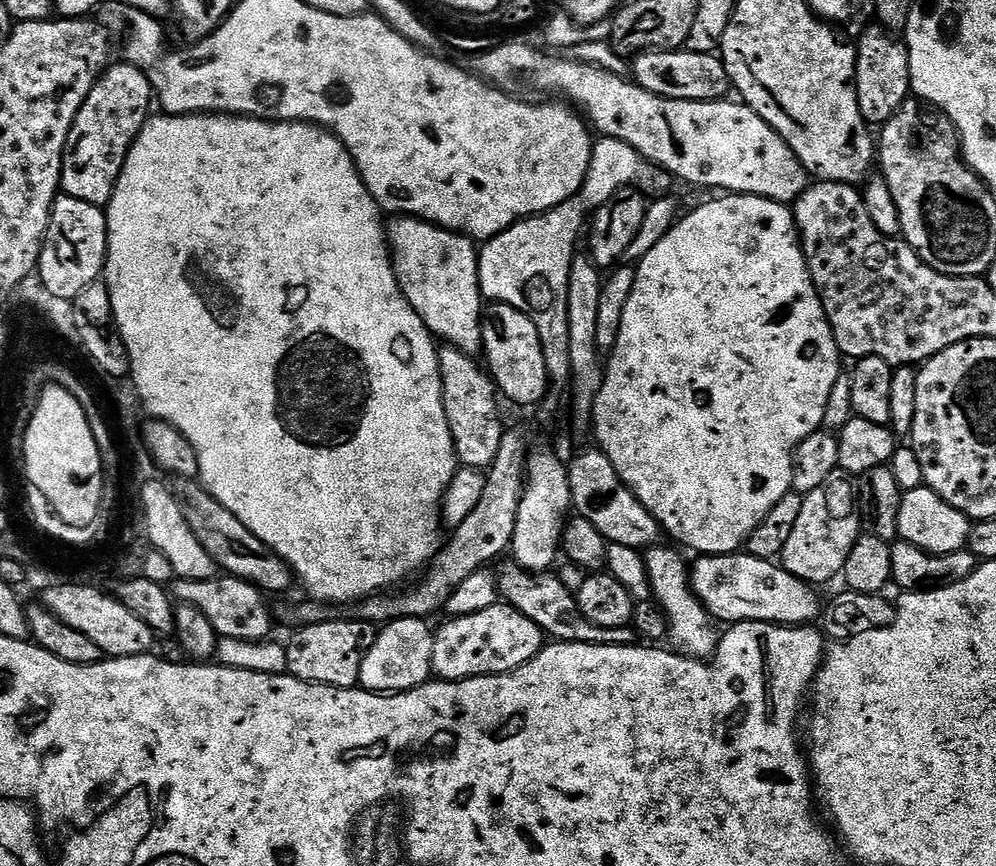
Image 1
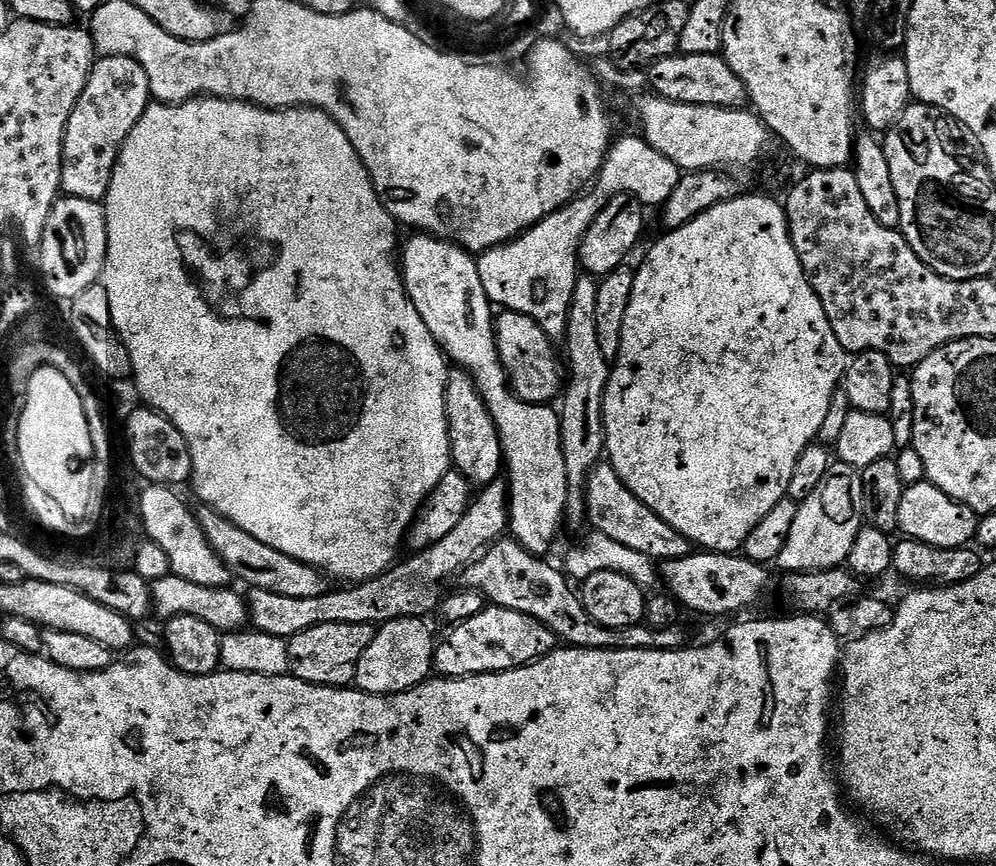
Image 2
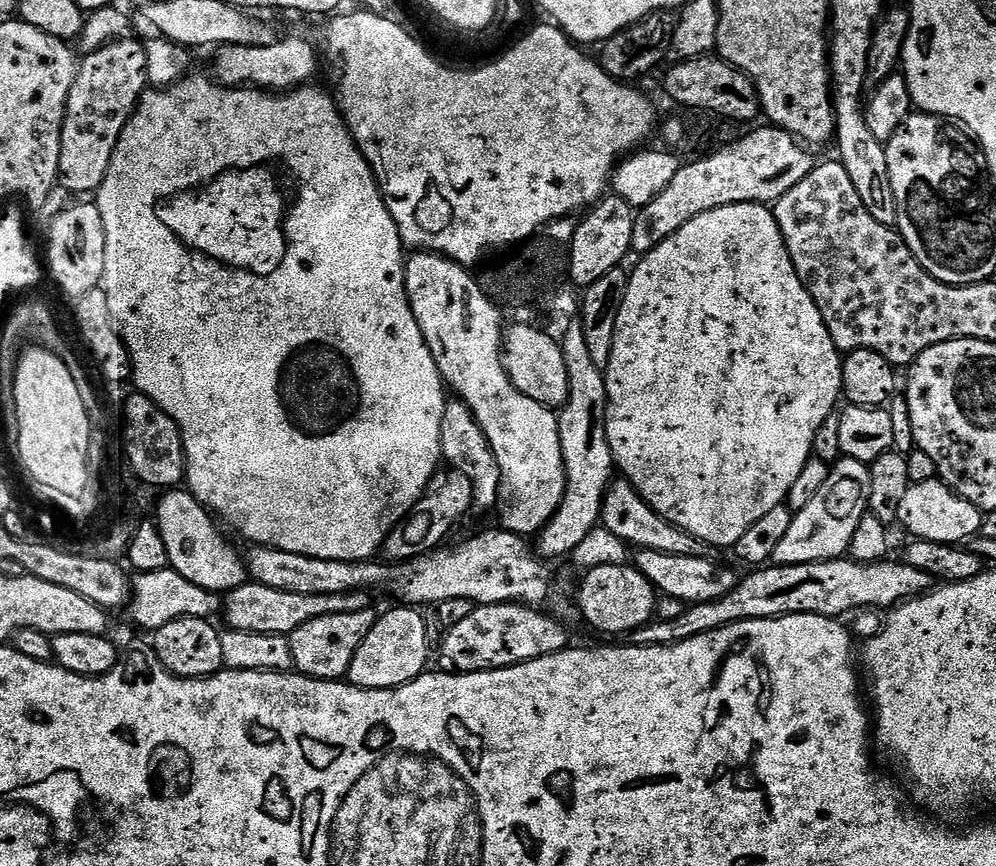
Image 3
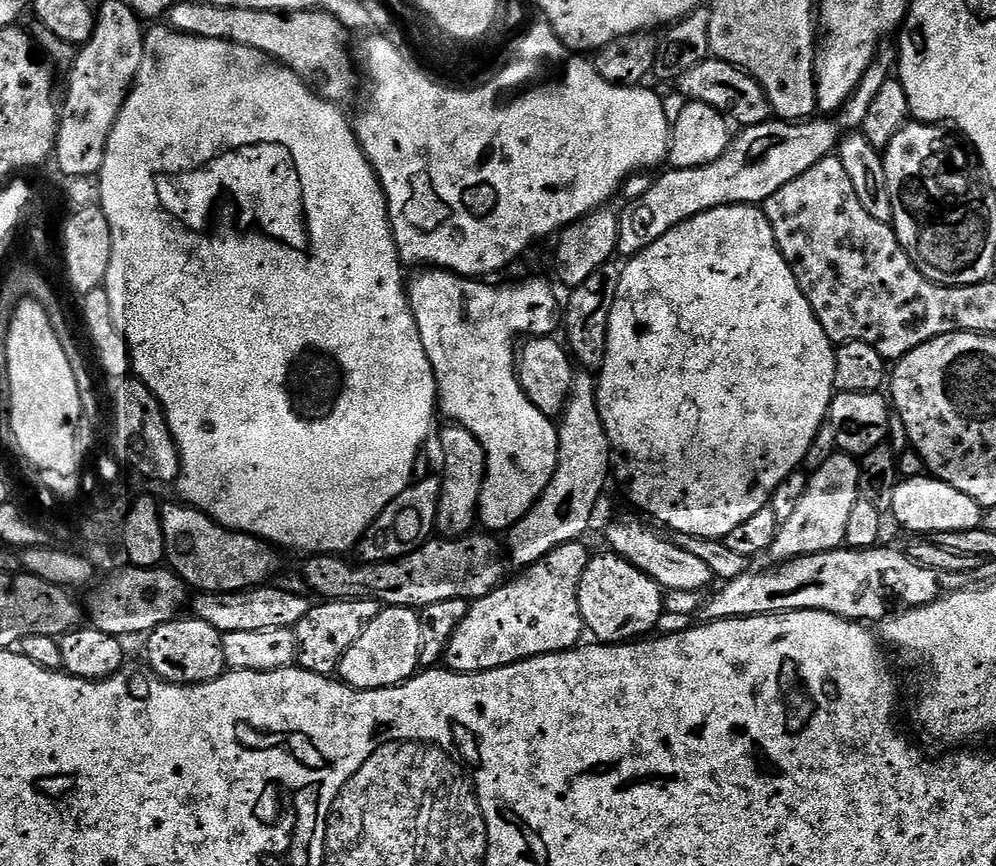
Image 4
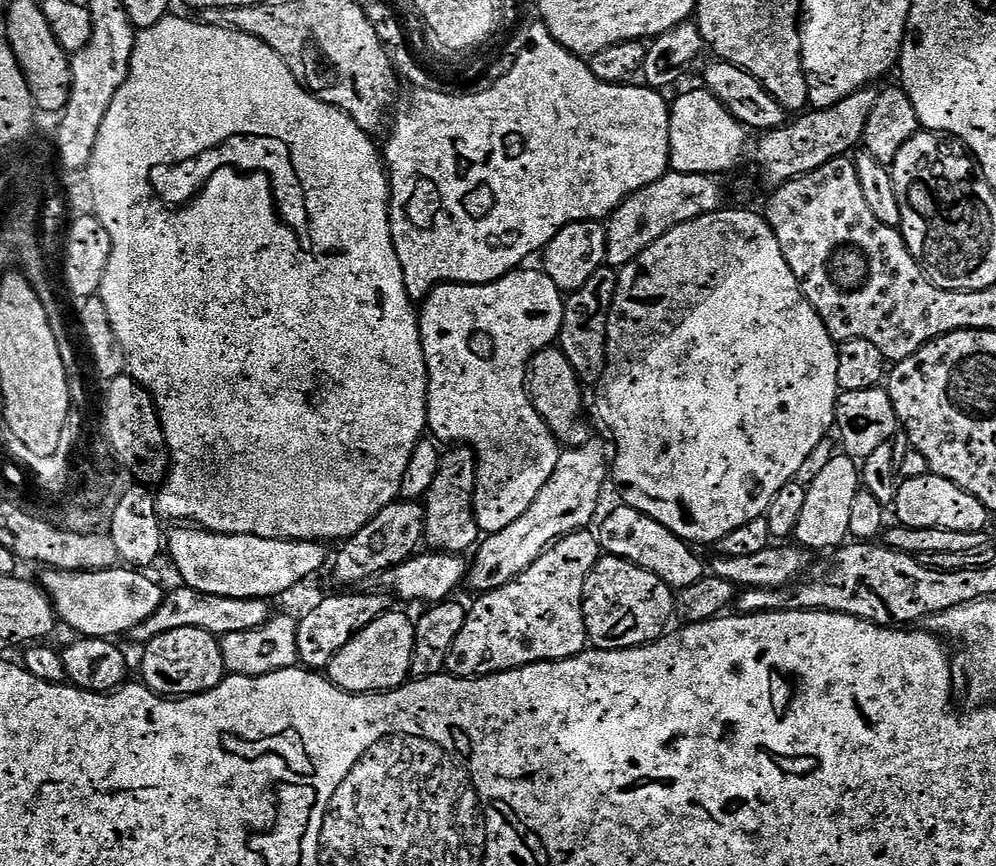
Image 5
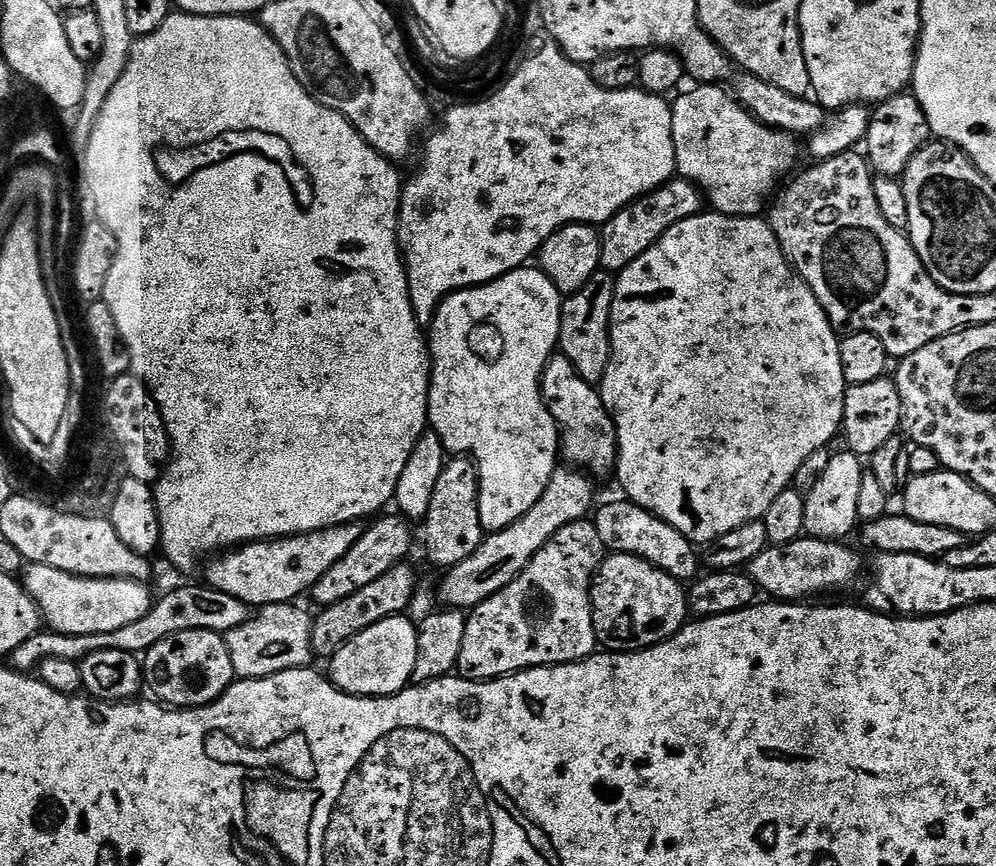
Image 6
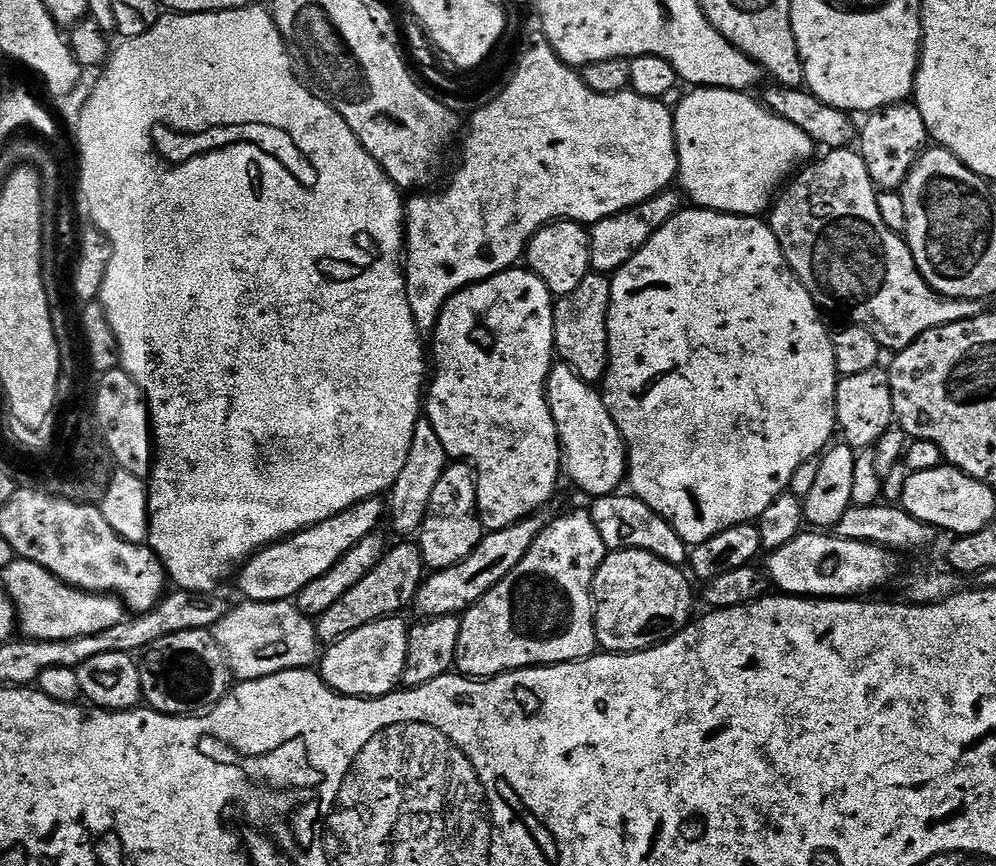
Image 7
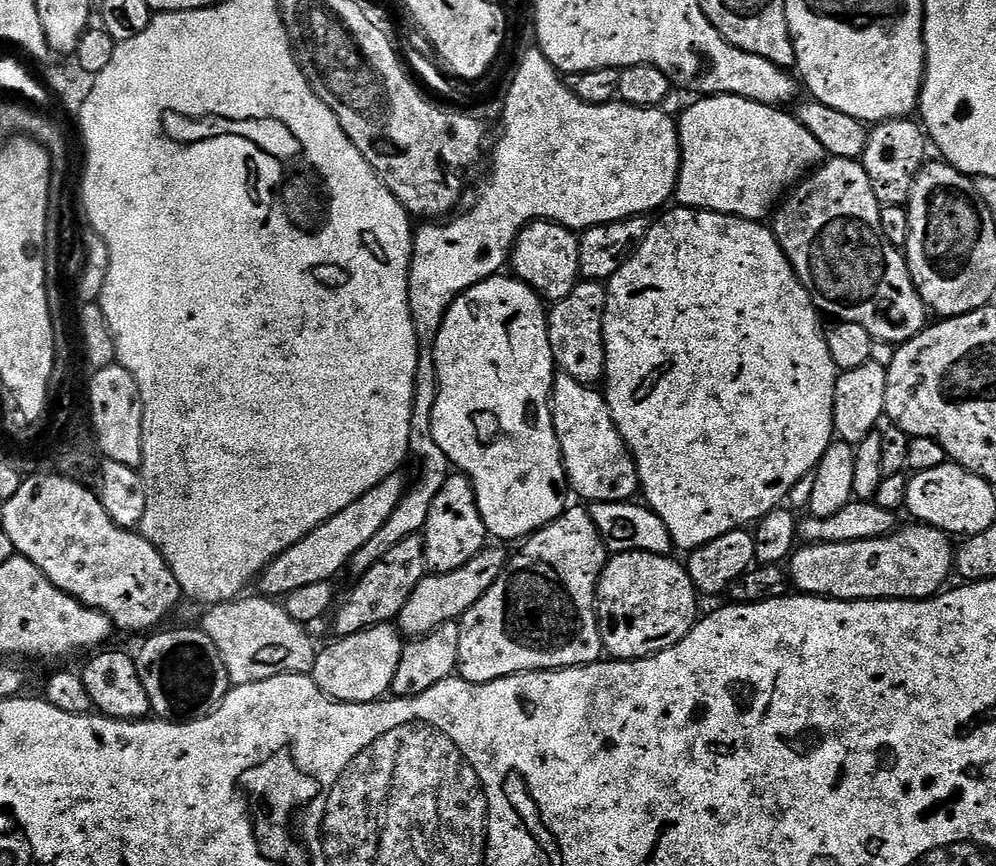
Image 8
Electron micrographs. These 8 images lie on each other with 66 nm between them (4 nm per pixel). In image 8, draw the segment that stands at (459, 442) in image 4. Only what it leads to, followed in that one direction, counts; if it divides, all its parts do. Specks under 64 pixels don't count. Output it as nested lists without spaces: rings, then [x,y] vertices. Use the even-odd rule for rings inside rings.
[[[449,475],[430,506],[429,517],[426,518],[422,535],[424,563],[433,573],[458,570],[458,566],[466,566],[470,558],[474,558],[485,548],[489,535],[482,522],[482,514],[476,505],[472,481],[467,476]]]

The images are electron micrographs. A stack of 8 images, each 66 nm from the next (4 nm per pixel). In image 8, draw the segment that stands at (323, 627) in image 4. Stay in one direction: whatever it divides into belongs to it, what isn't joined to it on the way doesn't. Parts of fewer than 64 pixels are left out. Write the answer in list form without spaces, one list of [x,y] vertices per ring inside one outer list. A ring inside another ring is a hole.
[[[423,535],[403,538],[402,542],[398,542],[376,565],[370,566],[364,576],[355,581],[356,585],[349,590],[344,601],[341,599],[335,605],[336,617],[332,620],[335,635],[353,636],[379,624],[392,624],[399,617],[406,598],[414,594],[414,586],[418,586],[418,582],[422,582],[425,575]]]

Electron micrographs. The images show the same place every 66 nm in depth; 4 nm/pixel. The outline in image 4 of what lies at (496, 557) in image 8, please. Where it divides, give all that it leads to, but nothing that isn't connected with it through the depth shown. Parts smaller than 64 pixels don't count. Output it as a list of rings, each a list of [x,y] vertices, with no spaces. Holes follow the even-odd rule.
[[[584,370],[575,373],[572,399],[558,424],[560,460],[548,489],[535,508],[507,533],[507,555],[508,552],[512,555],[513,562],[520,570],[538,563],[543,556],[549,556],[563,544],[574,544],[584,538],[580,536],[587,534],[588,527],[592,524],[592,515],[600,504],[600,495],[608,484],[608,471],[612,468],[614,449],[608,438],[608,431],[600,421],[597,381],[593,377],[591,380],[587,375],[591,376]]]

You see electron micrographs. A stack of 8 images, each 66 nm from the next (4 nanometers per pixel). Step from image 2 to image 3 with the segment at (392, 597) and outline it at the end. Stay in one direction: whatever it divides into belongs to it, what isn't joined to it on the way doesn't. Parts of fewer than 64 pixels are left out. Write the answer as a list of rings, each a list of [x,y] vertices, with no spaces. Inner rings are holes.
[[[245,582],[234,591],[227,593],[222,600],[222,617],[229,629],[250,634],[274,634],[289,636],[298,626],[326,614],[354,614],[369,611],[369,593],[347,592],[346,594],[290,594],[286,590],[274,590],[255,582]]]

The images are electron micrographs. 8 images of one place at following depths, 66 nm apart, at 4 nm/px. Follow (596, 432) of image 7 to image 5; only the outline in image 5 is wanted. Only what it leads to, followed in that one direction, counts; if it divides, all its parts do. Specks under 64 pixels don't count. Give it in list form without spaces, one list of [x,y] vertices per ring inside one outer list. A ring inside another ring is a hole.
[[[549,346],[536,353],[528,369],[528,394],[538,414],[548,423],[548,428],[565,445],[576,446],[585,439],[588,428],[584,425],[584,396],[580,393],[582,382],[566,354],[559,347]]]

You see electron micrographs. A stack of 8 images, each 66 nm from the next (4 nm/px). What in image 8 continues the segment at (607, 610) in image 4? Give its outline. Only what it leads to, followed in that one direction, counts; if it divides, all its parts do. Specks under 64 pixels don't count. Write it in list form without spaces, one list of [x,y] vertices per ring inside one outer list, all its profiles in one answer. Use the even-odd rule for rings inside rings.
[[[622,552],[613,555],[605,563],[603,570],[600,572],[600,581],[596,584],[596,624],[600,628],[600,640],[604,643],[605,653],[609,657],[617,660],[645,660],[647,656],[653,656],[678,642],[682,642],[682,638],[686,638],[686,634],[690,634],[690,630],[696,625],[698,619],[698,611],[696,612],[698,593],[696,587],[690,578],[687,567],[681,561],[679,564],[678,561],[672,559],[671,555],[659,556],[649,552]]]

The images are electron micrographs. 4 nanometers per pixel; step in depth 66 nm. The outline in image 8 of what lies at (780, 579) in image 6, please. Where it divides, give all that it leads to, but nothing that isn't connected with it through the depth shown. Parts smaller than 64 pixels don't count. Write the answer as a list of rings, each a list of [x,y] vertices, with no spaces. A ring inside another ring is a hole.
[[[912,522],[909,525],[909,528],[897,527],[888,536],[879,536],[877,540],[797,547],[786,564],[791,587],[797,593],[827,596],[829,600],[927,600],[937,595],[949,583],[948,575],[951,577],[954,572],[953,541],[948,533],[939,532],[929,524]]]

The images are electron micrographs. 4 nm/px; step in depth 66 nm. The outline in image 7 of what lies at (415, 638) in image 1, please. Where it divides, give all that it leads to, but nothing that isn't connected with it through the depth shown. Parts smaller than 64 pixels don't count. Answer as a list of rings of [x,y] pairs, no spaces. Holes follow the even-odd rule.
[[[400,618],[376,620],[373,624],[362,626],[358,630],[354,630],[354,634],[346,634],[336,643],[327,645],[325,652],[328,653],[325,656],[323,653],[318,664],[318,671],[327,684],[341,696],[375,698],[397,691],[398,685],[404,678],[406,654],[408,653],[408,629],[409,625],[407,623],[403,624]]]

